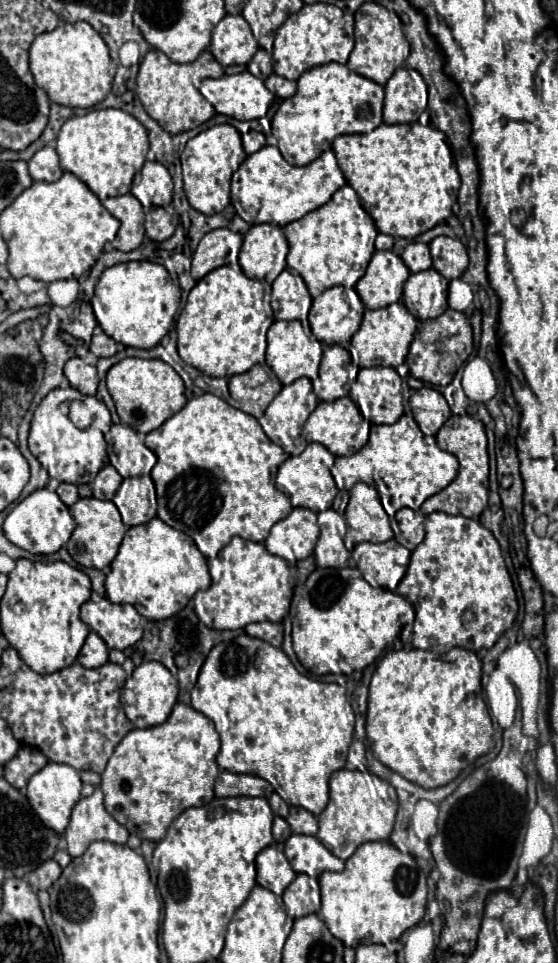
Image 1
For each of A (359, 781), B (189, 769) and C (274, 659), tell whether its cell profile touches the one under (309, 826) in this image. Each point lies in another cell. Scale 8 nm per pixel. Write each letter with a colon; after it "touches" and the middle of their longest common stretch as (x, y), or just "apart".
A: touches (318, 825)
B: apart
C: touches (305, 809)

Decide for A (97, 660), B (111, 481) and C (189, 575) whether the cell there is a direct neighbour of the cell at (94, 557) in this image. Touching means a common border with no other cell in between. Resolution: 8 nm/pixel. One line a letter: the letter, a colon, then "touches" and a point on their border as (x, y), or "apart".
A: apart
B: touches (101, 499)
C: touches (118, 549)

